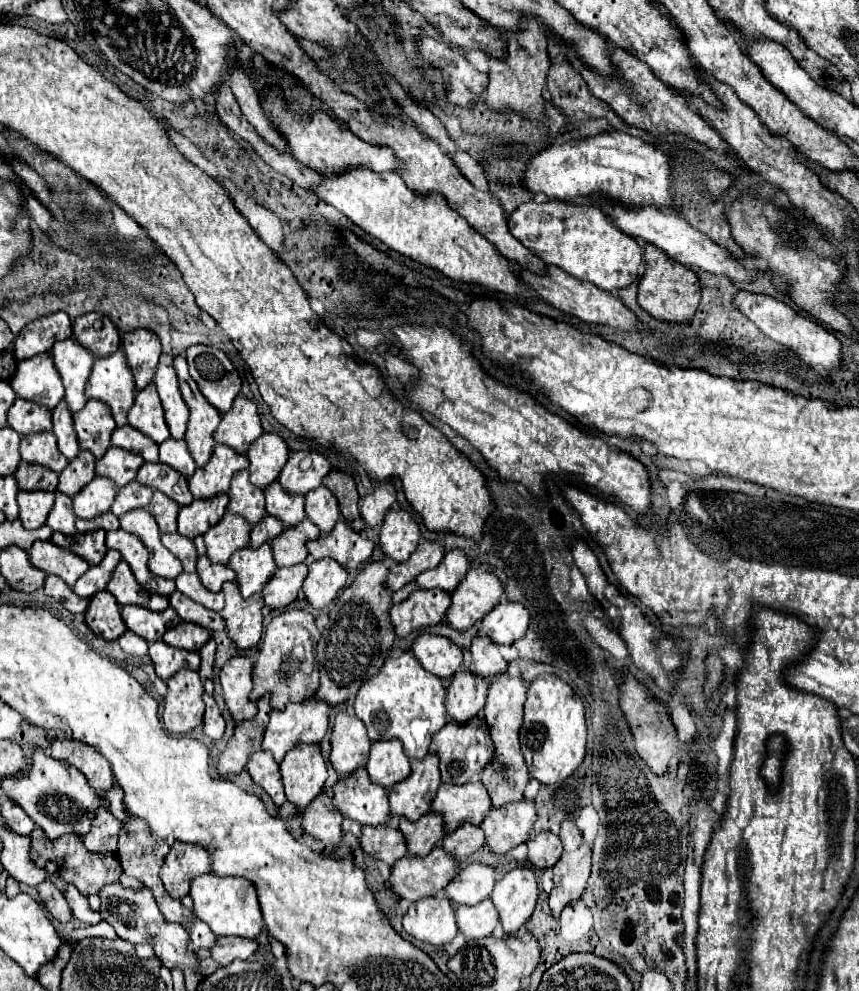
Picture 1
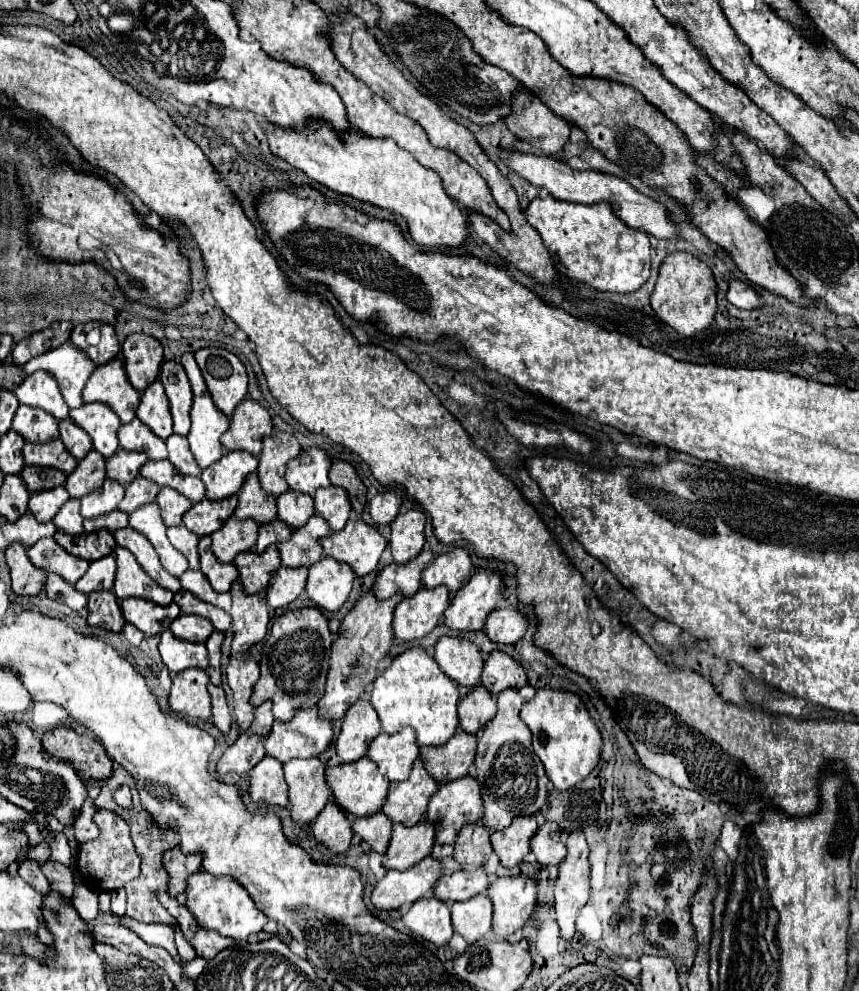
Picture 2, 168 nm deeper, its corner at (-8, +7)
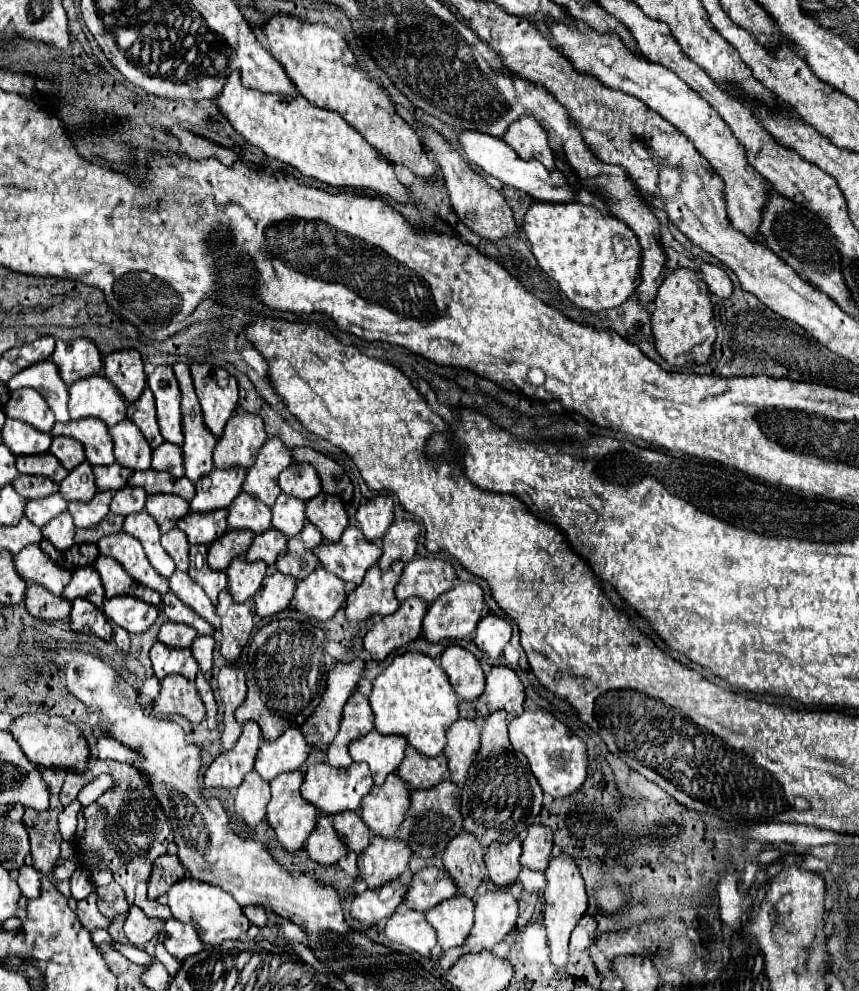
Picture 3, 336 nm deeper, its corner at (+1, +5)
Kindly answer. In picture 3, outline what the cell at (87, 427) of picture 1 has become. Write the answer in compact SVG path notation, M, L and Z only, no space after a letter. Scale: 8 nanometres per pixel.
M80 419L80 421L68 421L68 423L56 423L50 431L52 437L64 435L74 437L80 441L86 449L86 457L90 465L112 465L114 453L112 453L112 437L108 435L108 427L102 425L98 419Z

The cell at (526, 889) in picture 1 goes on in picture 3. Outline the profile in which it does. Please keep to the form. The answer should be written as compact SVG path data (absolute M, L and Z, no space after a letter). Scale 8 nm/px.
M488 891L476 899L474 925L464 941L464 953L490 951L516 925L518 901L506 891Z

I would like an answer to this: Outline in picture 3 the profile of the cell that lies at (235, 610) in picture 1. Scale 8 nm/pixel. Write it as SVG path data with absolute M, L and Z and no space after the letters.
M222 591L216 605L216 615L222 619L220 653L228 663L236 663L254 629L254 613L248 603L236 603L228 591Z

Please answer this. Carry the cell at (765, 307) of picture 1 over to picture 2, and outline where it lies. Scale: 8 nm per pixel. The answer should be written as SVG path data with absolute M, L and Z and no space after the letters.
M731 279L727 299L731 305L735 305L739 309L761 309L761 307L765 307L761 295L747 281L739 281L739 279Z

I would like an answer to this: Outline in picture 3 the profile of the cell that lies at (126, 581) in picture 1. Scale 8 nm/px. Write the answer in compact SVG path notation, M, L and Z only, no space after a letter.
M100 555L92 567L98 571L108 599L116 597L116 595L132 595L132 597L138 597L138 599L154 605L154 607L160 605L162 597L156 591L136 583L130 575L126 575L126 571L122 569L122 565L118 565L118 561L110 561L110 557Z

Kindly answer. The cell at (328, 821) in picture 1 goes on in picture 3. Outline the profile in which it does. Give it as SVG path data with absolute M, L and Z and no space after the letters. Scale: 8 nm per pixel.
M320 817L314 833L310 833L306 841L306 851L312 861L320 865L336 865L346 853L348 847L336 835L330 817Z

